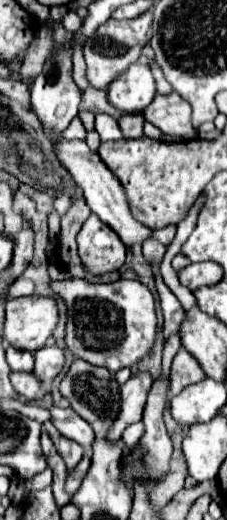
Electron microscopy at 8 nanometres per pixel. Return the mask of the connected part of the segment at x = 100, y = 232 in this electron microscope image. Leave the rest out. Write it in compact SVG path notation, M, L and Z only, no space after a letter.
M95 214L85 220L77 234L77 244L83 266L93 274L119 270L125 262L125 244Z

